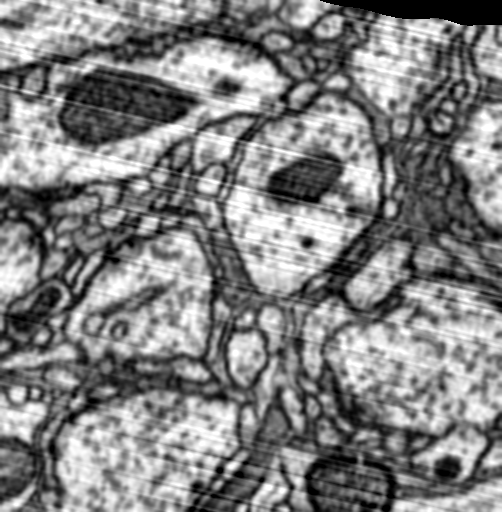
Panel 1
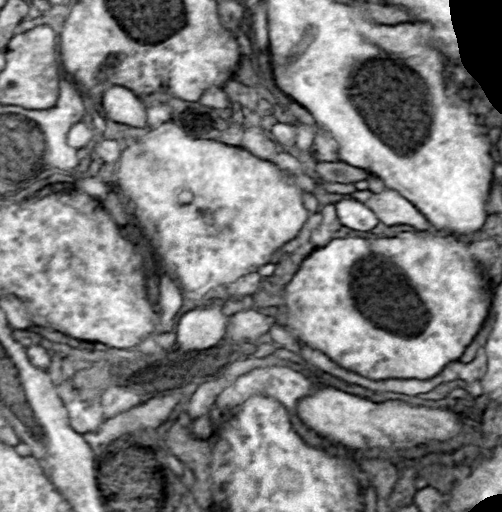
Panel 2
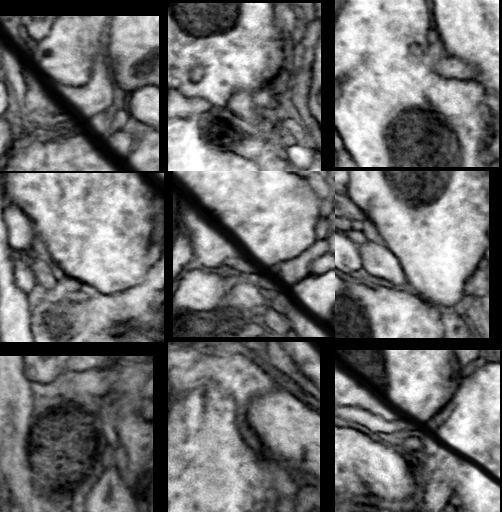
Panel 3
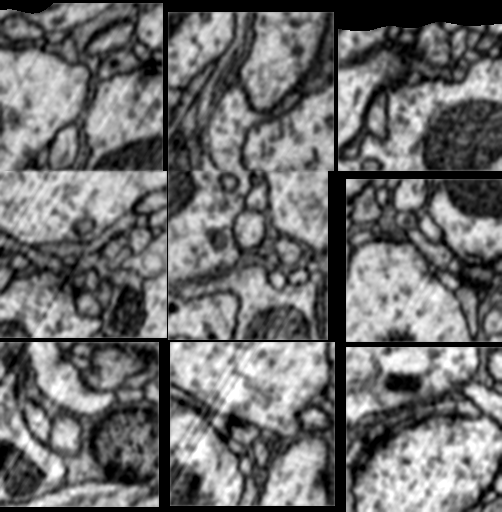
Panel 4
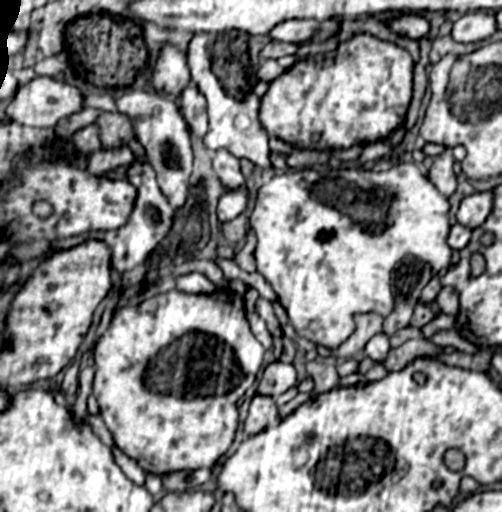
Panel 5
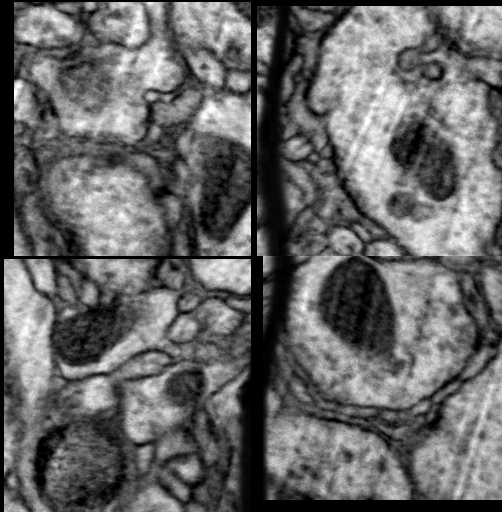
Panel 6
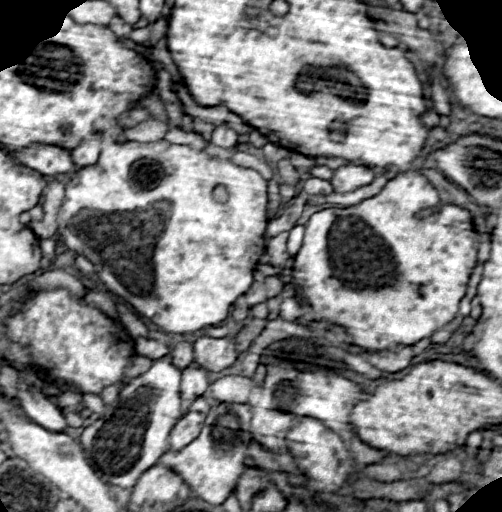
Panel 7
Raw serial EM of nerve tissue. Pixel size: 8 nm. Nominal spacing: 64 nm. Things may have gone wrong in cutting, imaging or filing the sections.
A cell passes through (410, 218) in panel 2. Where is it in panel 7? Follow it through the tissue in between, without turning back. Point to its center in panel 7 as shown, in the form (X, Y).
(349, 177)

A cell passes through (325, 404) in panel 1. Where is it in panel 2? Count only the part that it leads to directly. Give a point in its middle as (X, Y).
(203, 429)

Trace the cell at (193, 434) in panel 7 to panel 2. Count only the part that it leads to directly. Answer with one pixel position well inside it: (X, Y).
(120, 400)

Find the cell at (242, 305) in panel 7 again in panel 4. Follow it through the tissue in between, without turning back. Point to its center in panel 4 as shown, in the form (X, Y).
(496, 322)

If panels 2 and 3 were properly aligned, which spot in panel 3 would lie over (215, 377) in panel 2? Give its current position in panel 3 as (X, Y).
(178, 347)

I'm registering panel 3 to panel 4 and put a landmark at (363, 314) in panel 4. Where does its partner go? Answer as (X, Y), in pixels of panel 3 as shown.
(247, 188)

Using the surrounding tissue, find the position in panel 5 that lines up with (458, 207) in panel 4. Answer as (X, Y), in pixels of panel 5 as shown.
(232, 349)

